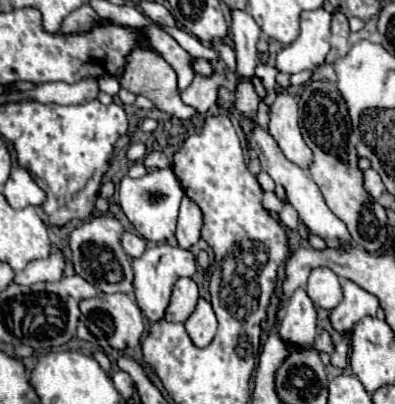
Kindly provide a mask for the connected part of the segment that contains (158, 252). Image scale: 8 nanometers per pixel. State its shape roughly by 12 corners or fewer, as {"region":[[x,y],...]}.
{"region":[[167,243],[133,259],[135,299],[163,319],[177,277],[193,277],[191,251]]}

